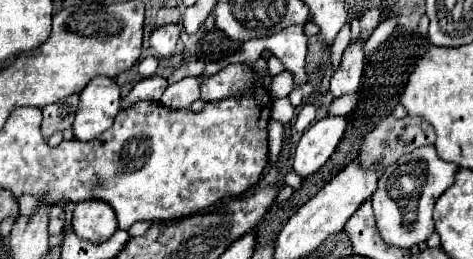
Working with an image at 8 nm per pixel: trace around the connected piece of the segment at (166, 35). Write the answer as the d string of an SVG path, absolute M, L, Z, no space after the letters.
M166 24L160 26L152 32L150 36L150 46L156 50L158 56L168 58L174 54L176 42L178 42L178 34L180 34L180 26L178 24Z

